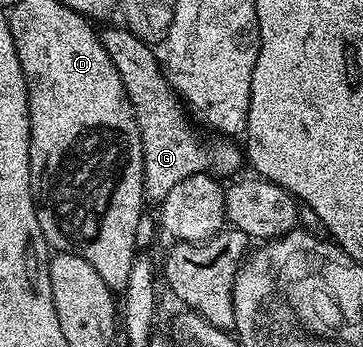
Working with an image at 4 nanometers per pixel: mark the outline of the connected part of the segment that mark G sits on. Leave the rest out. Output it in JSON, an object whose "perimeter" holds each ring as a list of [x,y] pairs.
{"perimeter":[[[126,26],[101,29],[102,45],[108,50],[108,58],[116,66],[116,74],[124,82],[126,97],[134,108],[134,117],[140,130],[140,142],[144,150],[144,196],[147,201],[160,202],[172,190],[172,186],[185,184],[191,178],[209,174],[215,178],[233,177],[241,164],[244,152],[233,139],[214,138],[211,144],[202,141],[192,121],[186,117],[187,109],[170,83],[167,73],[154,57],[155,49],[130,32]]]}

